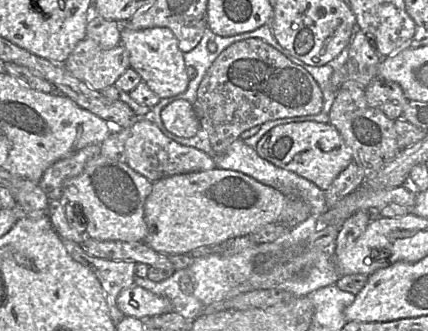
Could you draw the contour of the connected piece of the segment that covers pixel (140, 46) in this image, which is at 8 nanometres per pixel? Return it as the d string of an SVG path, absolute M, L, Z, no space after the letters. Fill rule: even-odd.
M154 27L143 30L121 28L121 44L129 53L132 67L161 99L169 98L186 91L189 75L183 53L174 33L167 27Z

